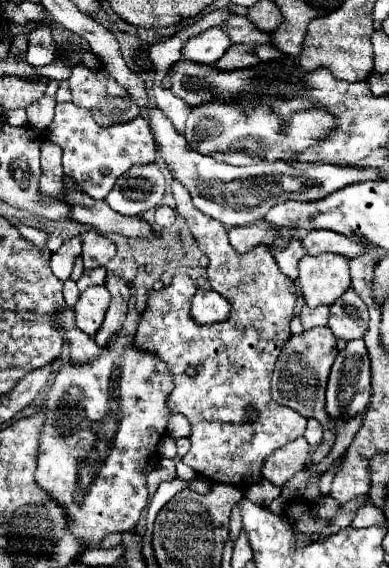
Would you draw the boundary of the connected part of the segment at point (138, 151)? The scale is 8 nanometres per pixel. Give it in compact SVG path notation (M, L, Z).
M59 102L55 106L55 118L47 128L49 142L55 142L63 150L63 170L73 178L83 194L105 200L115 180L135 164L155 162L155 140L149 130L149 122L137 116L133 122L117 126L99 126L87 108L79 108L73 102Z

